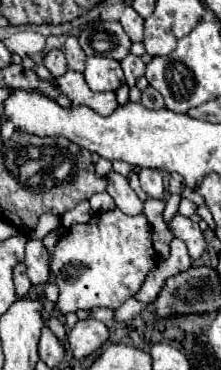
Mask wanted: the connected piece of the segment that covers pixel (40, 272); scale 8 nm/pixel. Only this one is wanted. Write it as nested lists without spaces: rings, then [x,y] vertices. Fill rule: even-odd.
[[[29,239],[25,249],[27,275],[33,285],[43,285],[49,281],[49,251],[41,239]]]

